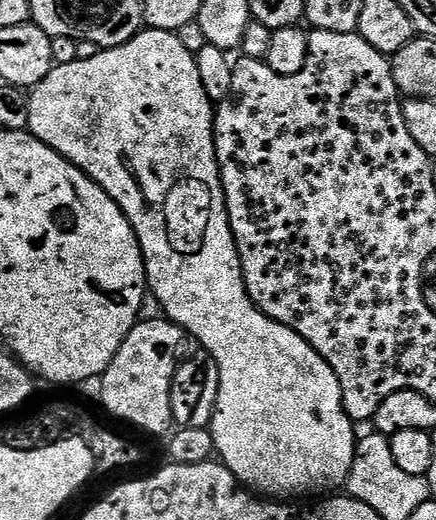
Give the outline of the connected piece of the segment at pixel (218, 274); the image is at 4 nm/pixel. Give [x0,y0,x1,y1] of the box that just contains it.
[27,27,357,502]

